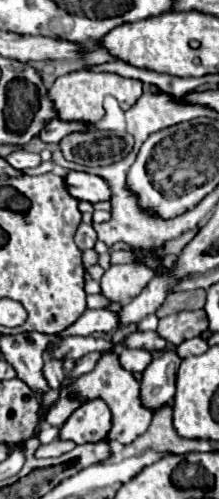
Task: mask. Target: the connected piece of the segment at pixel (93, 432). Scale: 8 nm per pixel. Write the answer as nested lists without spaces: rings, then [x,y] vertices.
[[[94,399],[84,403],[70,415],[70,419],[60,429],[60,439],[72,439],[74,443],[100,443],[110,433],[110,427],[112,427],[112,413],[108,405],[102,399]]]

